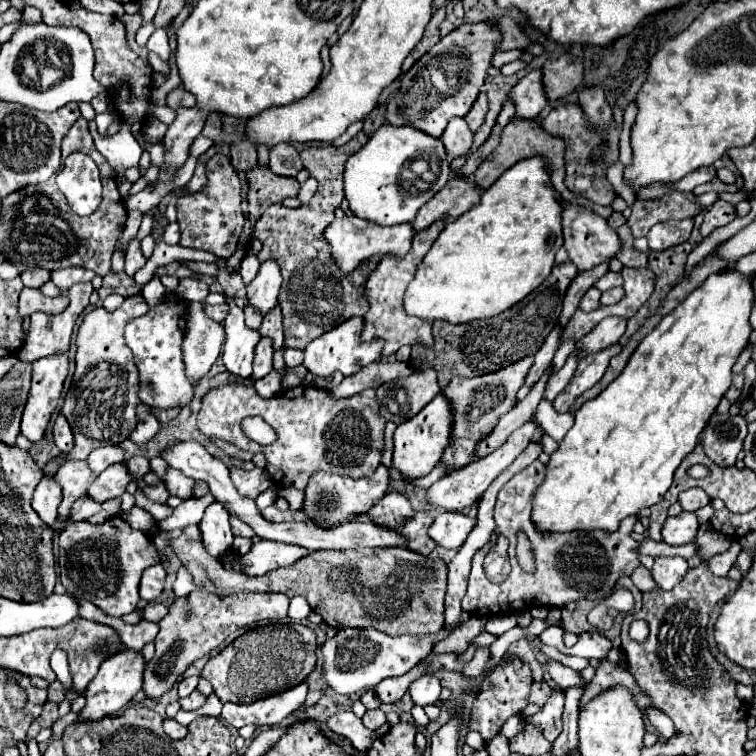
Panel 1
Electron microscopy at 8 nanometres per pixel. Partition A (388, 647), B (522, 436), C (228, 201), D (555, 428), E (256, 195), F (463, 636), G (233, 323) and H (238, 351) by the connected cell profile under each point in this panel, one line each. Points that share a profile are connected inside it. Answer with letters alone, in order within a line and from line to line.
A
B
C
D
E
F
G H

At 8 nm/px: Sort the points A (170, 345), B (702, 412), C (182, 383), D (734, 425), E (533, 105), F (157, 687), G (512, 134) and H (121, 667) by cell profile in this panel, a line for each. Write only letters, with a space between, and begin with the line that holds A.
A C
B
D
E
F
G
H

